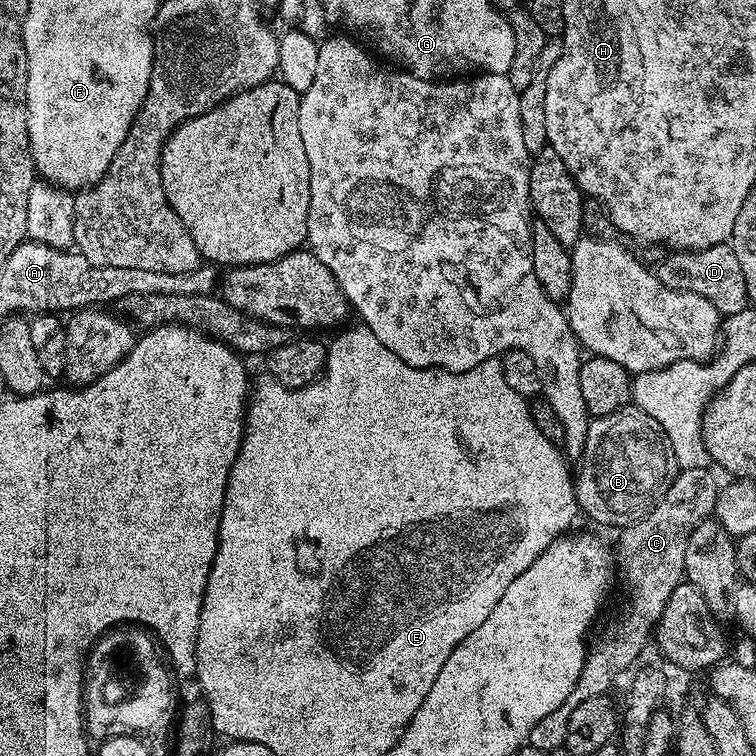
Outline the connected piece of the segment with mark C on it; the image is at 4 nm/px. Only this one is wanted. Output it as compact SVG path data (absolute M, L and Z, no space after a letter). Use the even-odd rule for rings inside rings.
M690 468L677 471L667 490L661 496L661 501L652 508L650 514L638 522L630 524L619 531L618 546L616 545L616 564L622 570L625 584L632 588L630 612L621 614L618 620L618 638L614 644L608 644L608 652L632 652L637 660L644 655L648 644L650 646L658 618L665 610L666 601L685 579L686 549L690 535L702 521L709 519L714 513L720 482L717 482L713 469Z

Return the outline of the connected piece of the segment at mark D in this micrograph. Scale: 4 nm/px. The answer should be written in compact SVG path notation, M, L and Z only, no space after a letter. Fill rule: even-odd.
M731 243L710 246L697 252L672 250L667 255L660 265L655 265L654 271L668 288L679 292L693 292L706 298L706 302L714 302L716 309L725 317L738 314L743 308L749 307L746 278Z

